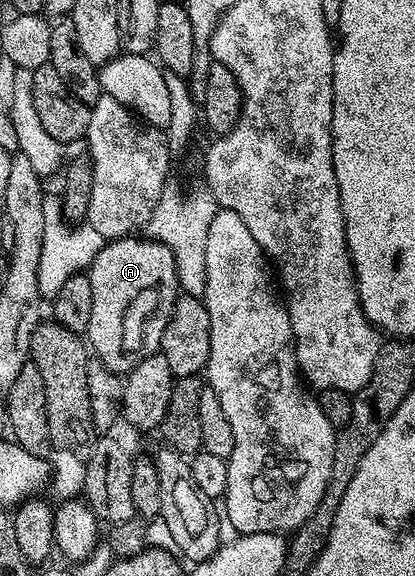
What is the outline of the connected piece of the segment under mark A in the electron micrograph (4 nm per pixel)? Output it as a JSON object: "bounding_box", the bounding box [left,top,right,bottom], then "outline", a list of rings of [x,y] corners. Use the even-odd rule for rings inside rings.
{"bounding_box":[86,237,182,374],"outline":[[[138,237],[109,239],[86,272],[93,291],[86,340],[91,351],[117,374],[128,373],[140,359],[159,349],[172,305],[182,292],[172,251],[162,242]]]}

